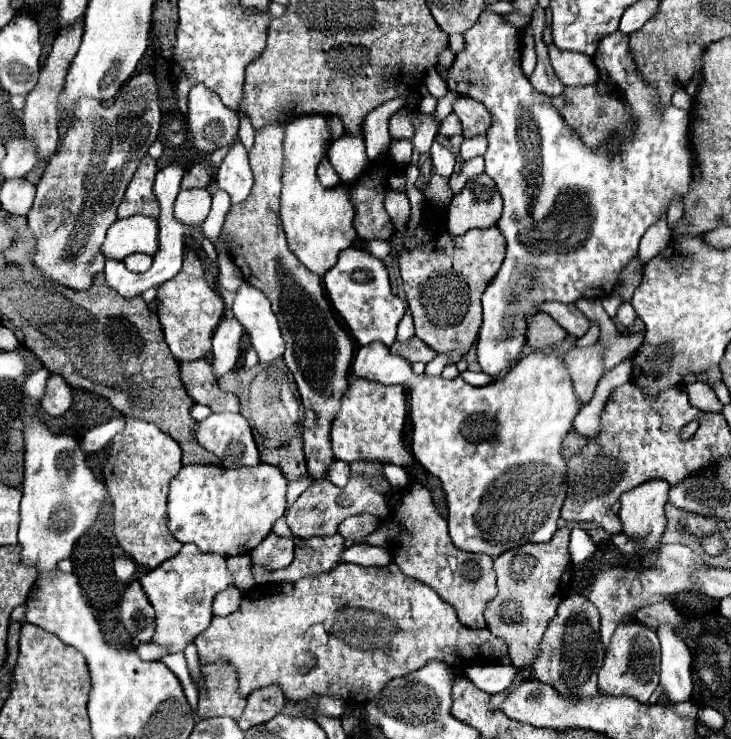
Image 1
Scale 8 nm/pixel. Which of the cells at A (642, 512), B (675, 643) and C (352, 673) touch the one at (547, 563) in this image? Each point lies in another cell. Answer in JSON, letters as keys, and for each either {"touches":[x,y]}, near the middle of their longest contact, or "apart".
{"A":"apart","B":"apart","C":{"touches":[501,637]}}

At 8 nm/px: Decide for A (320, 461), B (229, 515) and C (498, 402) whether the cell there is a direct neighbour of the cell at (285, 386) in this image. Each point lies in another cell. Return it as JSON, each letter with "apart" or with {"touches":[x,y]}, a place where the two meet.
{"A":{"touches":[302,411]},"B":{"touches":[277,467]},"C":"apart"}

